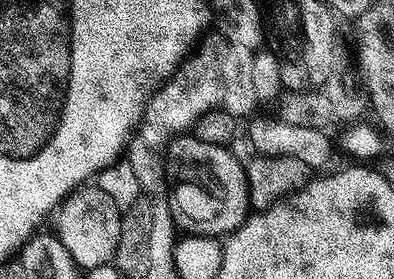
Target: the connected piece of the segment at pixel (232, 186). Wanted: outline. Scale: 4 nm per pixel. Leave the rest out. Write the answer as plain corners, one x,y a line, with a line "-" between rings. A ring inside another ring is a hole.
179,135
166,146
166,198
179,230
217,238
233,233
246,220
250,209
246,170
230,151
225,145
200,143
193,135

